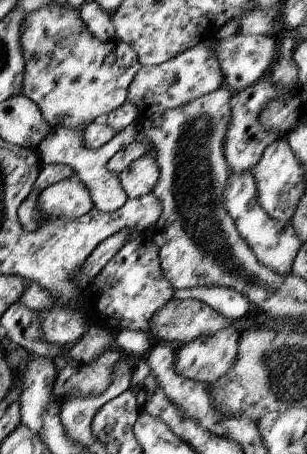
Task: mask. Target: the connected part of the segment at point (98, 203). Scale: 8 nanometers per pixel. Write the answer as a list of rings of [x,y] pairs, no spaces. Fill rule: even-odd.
[[[133,120],[125,129],[122,129],[107,141],[105,145],[97,149],[89,149],[84,146],[84,141],[81,137],[82,127],[52,129],[50,134],[46,135],[45,139],[37,147],[40,160],[43,162],[43,166],[61,164],[73,168],[76,171],[76,177],[91,191],[95,207],[103,212],[114,212],[128,200],[128,195],[119,181],[118,174],[110,172],[106,165],[115,153],[135,141],[139,133],[137,124]]]

